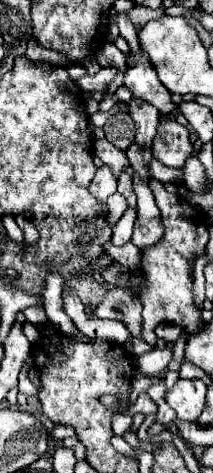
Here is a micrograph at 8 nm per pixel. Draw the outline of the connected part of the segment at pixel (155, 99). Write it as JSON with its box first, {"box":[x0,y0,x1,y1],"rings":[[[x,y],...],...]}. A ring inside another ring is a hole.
{"box":[125,52,179,116],"rings":[[[143,52],[135,56],[129,54],[127,64],[129,64],[129,70],[125,74],[125,86],[133,92],[135,98],[149,102],[163,116],[175,114],[179,110],[179,106],[171,100],[171,92],[167,92],[167,88],[159,84],[159,78],[155,76],[155,68],[147,64],[147,56],[143,56]]]}

